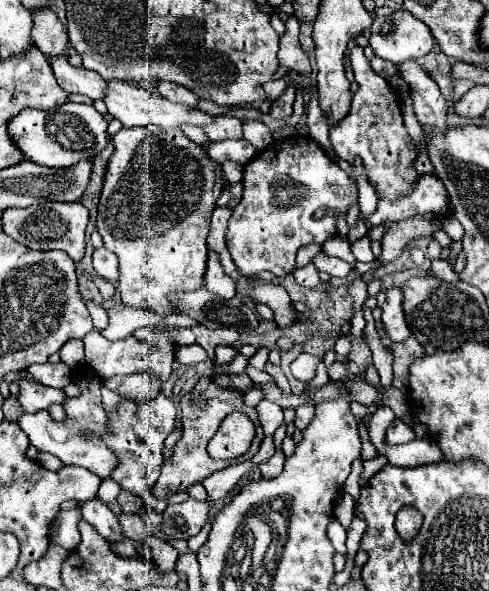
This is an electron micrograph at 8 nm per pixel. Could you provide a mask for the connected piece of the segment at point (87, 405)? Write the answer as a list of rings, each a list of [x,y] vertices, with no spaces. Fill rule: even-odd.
[[[91,371],[79,373],[75,379],[81,387],[81,397],[71,397],[63,405],[67,411],[67,419],[63,422],[54,421],[47,409],[30,414],[24,412],[18,420],[19,426],[29,437],[31,445],[35,445],[39,451],[47,451],[55,457],[59,457],[65,465],[81,465],[89,471],[95,471],[101,479],[111,475],[111,469],[117,465],[117,457],[113,451],[107,451],[103,447],[103,441],[99,437],[87,437],[85,433],[91,431],[95,435],[101,435],[107,431],[107,413],[101,407],[101,391],[99,391],[99,379]]]

